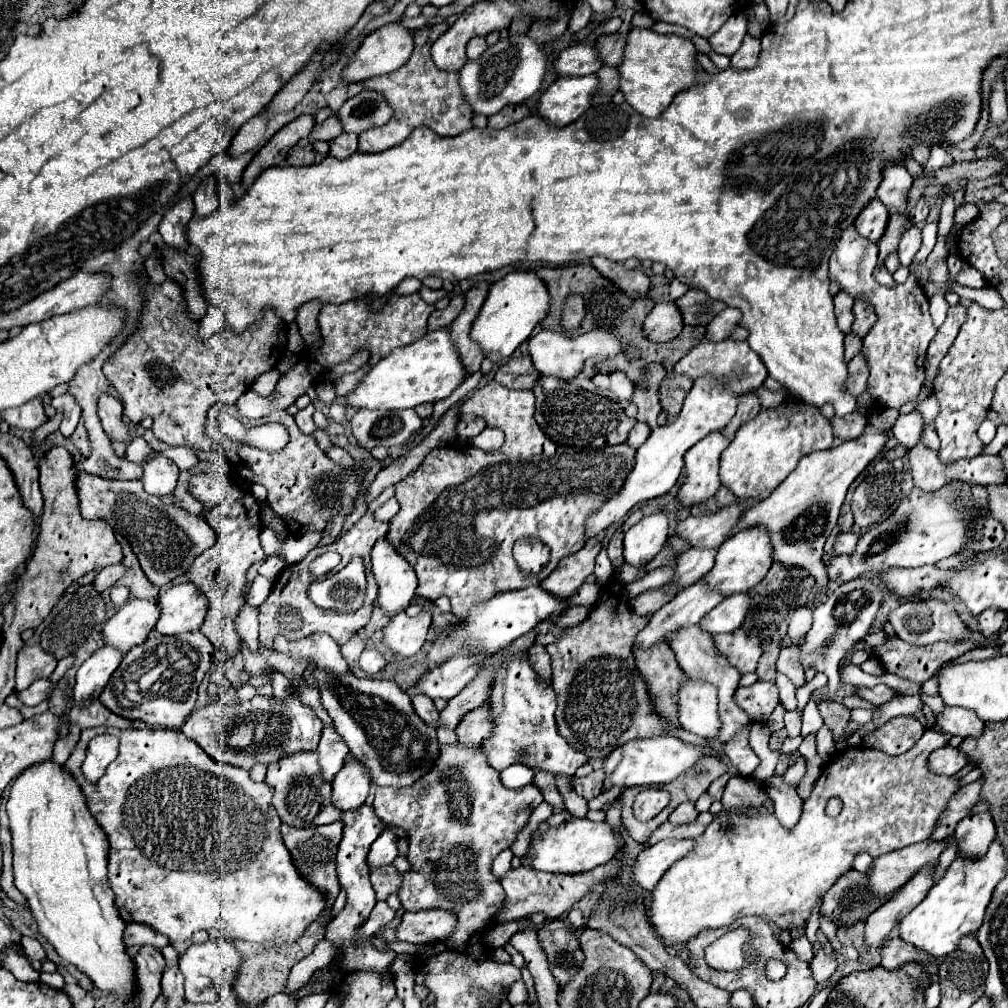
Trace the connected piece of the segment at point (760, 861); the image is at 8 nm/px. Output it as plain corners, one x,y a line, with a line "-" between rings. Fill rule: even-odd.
927,728
925,734
921,736
921,740
919,740
913,748
909,748
909,752
899,754
899,756
889,756
889,754
879,752
879,750
875,750
875,748
867,748
867,750
865,750
865,746
859,746
859,748
855,748
855,750
837,752
837,754
823,766
823,772
821,772
819,780
815,782
815,788
813,788
809,800
803,804
801,820
799,820
799,824
797,824
793,830
785,830
785,828
779,824
779,820
777,820
775,814
757,814
757,816
753,816
753,814
743,814
743,812
727,812
725,816
715,816
715,820
711,822
711,826
709,826
703,834
699,834
697,838
693,838
693,840
695,840
693,852
687,854
687,856
683,856
683,860
677,860
677,862
667,870
667,876
663,876
663,880
659,880
659,884
649,892
649,910
647,910
647,914
649,914
649,924
651,924
651,928
655,930
655,936
661,938
661,940
665,940
665,942
669,942
669,944
685,944
687,940
695,938
699,932
703,932
703,930
715,930
715,928
725,928
725,926
733,924
737,918
741,918
741,916
761,916
761,918
767,918
767,920
771,920
775,926
779,926
781,930
803,928
805,922
807,922
807,918
811,916
811,910
813,910
813,906
817,904
817,900
833,886
833,882
835,882
843,872
851,870
853,858
855,858
859,852
867,852
867,854
871,854
873,858
877,858
877,856
881,856
881,854
887,854
887,852
893,852
893,850
899,850
899,848
905,848
905,846
923,842
923,840
927,840
927,838
931,836
931,832
935,830
935,822
937,822
939,814
945,810
949,798
951,798
951,796
957,792
957,788
959,788
959,786
957,786
959,780
953,780
953,778
947,778
947,776
937,776
937,774
931,774
931,772
927,770
927,756
929,756
929,752
933,752
933,750
937,750
937,748
943,748
945,744
947,744
947,738
945,738
941,732
937,732
935,728
-
833,796
837,796
837,798
843,800
843,810
841,810
839,816
829,818
829,816
825,814
825,806
827,806
827,800
833,798

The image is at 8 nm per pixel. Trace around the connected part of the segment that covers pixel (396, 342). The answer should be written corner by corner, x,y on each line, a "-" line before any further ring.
391,294
387,306
379,314
373,314
369,306
371,306
371,298
359,298
359,300
339,304
339,306
337,304
323,306
319,312
319,326
321,326
321,336
323,336
321,348
309,350
307,356
303,356
287,374
283,374
275,386
275,392
269,398
263,398
257,392
245,392
235,404
239,414
245,418
263,418
269,412
285,410
301,394
305,394
307,388
315,384
315,380
329,366
349,360
361,348
367,348
371,352
371,366
377,364
393,348
407,346
415,340
421,340
427,334
427,318
435,310
435,306
423,302
419,294
409,294
409,296

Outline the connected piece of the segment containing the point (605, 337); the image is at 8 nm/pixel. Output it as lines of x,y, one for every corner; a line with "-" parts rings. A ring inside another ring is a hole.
599,328
579,334
579,336
571,336
567,338
565,334
559,332
551,332
551,330
541,330
539,334
531,336
527,340
527,350
533,358
535,368
543,374
543,376
553,376
553,378
561,378
561,380
573,380
581,368
583,362
591,356
603,356
603,358
613,358
621,352
621,344
619,338
613,332
601,332

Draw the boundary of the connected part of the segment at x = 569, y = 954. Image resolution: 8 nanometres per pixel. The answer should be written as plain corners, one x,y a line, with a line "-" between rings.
549,920
539,928
539,942
549,956
551,972
559,986
565,986
575,978
583,964
583,952
577,936
571,932
567,920

